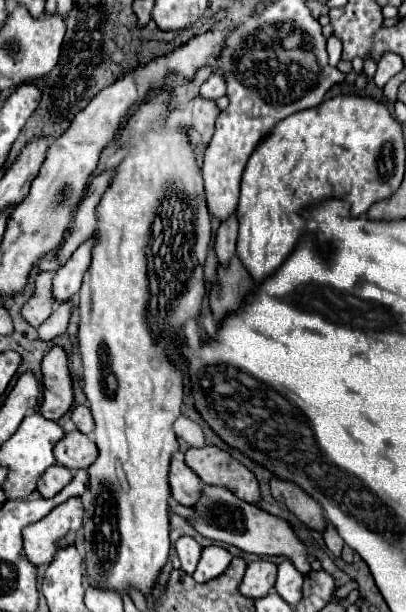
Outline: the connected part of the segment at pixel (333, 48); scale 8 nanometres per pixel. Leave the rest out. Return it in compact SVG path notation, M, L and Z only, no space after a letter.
M332 36L330 40L328 40L328 54L330 54L330 66L338 66L338 62L340 62L340 42Z

